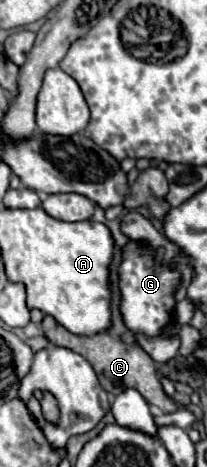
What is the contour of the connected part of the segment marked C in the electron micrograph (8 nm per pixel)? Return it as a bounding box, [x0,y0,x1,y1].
[42,316,178,412]

